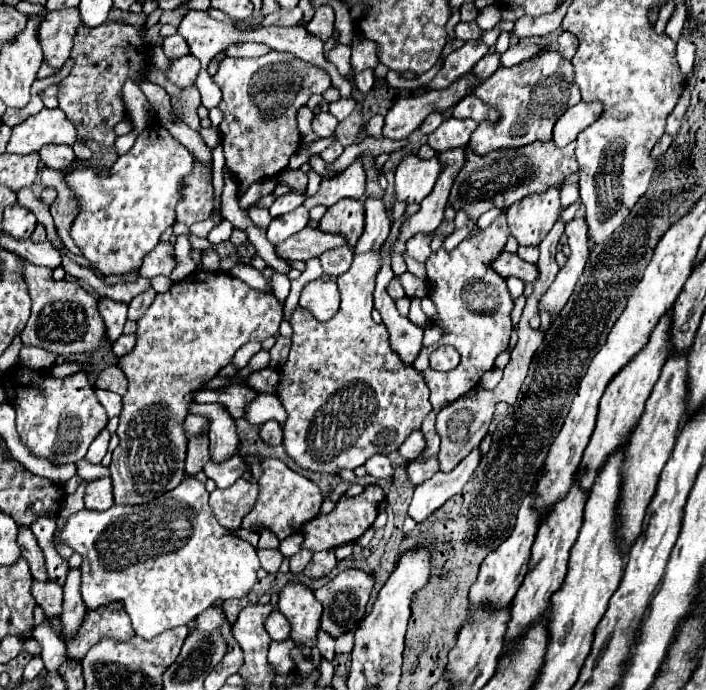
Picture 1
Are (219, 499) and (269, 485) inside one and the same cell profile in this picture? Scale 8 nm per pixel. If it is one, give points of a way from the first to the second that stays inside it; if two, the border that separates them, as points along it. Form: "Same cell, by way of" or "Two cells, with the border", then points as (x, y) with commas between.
Two cells, with the border (242, 528), (244, 518), (248, 514), (250, 514), (250, 512), (255, 508), (256, 502), (258, 501), (258, 483)

